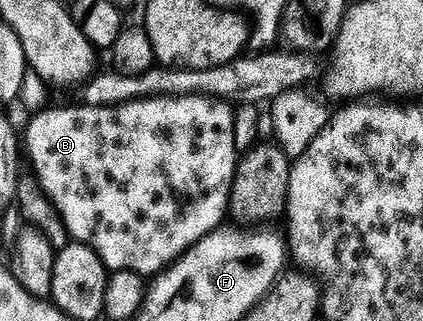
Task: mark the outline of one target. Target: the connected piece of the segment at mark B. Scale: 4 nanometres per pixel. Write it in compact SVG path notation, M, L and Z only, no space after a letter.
M156 96L154 98L144 98L141 100L132 100L130 104L117 104L114 108L88 108L86 106L78 106L79 108L51 108L39 110L39 113L32 118L27 124L27 156L31 159L31 168L35 180L38 181L43 193L51 200L55 209L59 212L60 218L67 227L67 235L76 244L84 244L86 248L92 248L99 255L101 262L111 272L136 272L138 276L144 278L154 277L156 274L162 273L163 269L174 264L183 253L188 252L195 243L201 238L205 238L214 228L220 227L224 223L223 219L228 219L228 208L231 203L231 187L233 186L233 178L235 177L235 165L237 163L237 153L235 151L235 143L233 142L233 122L235 121L235 113L232 105L224 102L219 98L205 96Z

